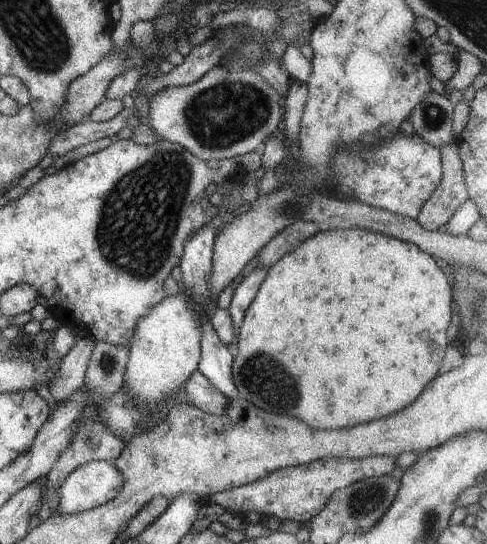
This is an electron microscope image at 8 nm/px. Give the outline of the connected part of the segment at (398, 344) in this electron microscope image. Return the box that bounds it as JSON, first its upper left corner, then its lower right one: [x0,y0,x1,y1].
[231,228,452,430]

